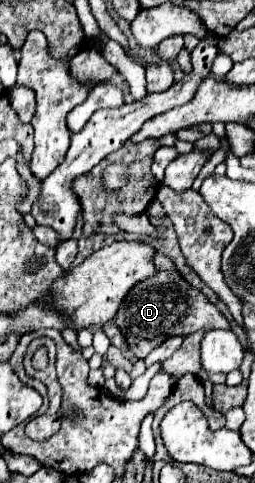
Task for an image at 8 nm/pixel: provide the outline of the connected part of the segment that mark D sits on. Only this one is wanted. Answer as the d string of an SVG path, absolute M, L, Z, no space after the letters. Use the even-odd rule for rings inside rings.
M158 254L154 264L158 268L156 276L136 284L116 314L116 322L138 358L146 358L150 350L172 336L188 336L198 330L208 332L214 328L230 328L226 316L178 272L166 254Z

